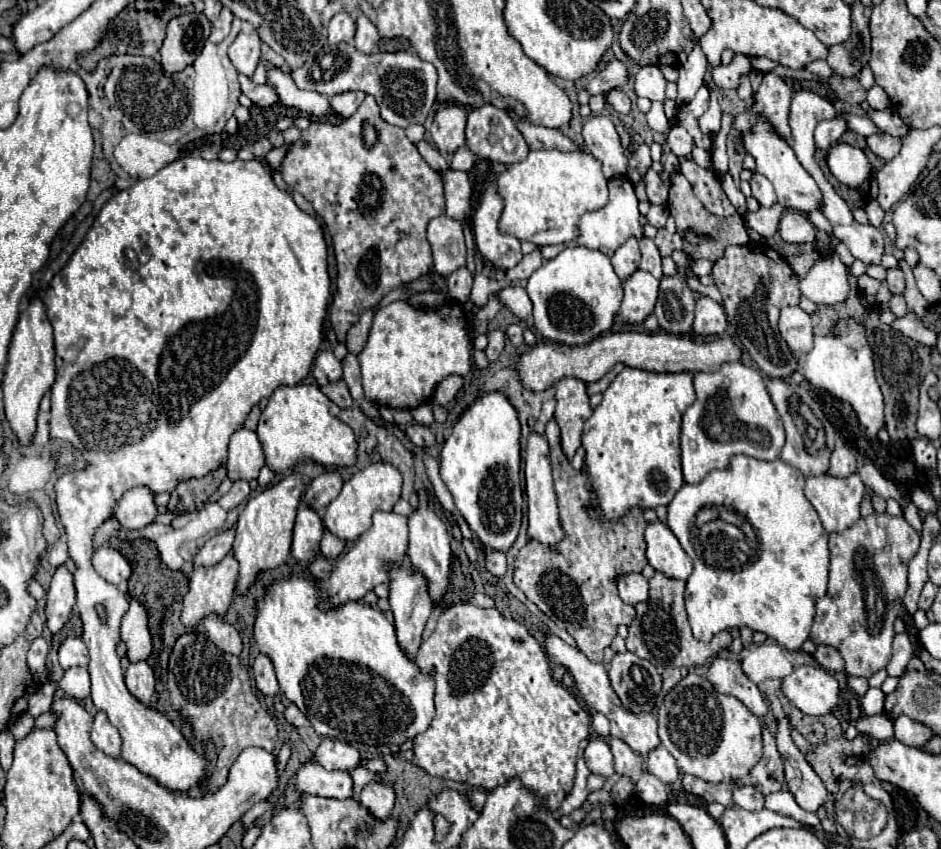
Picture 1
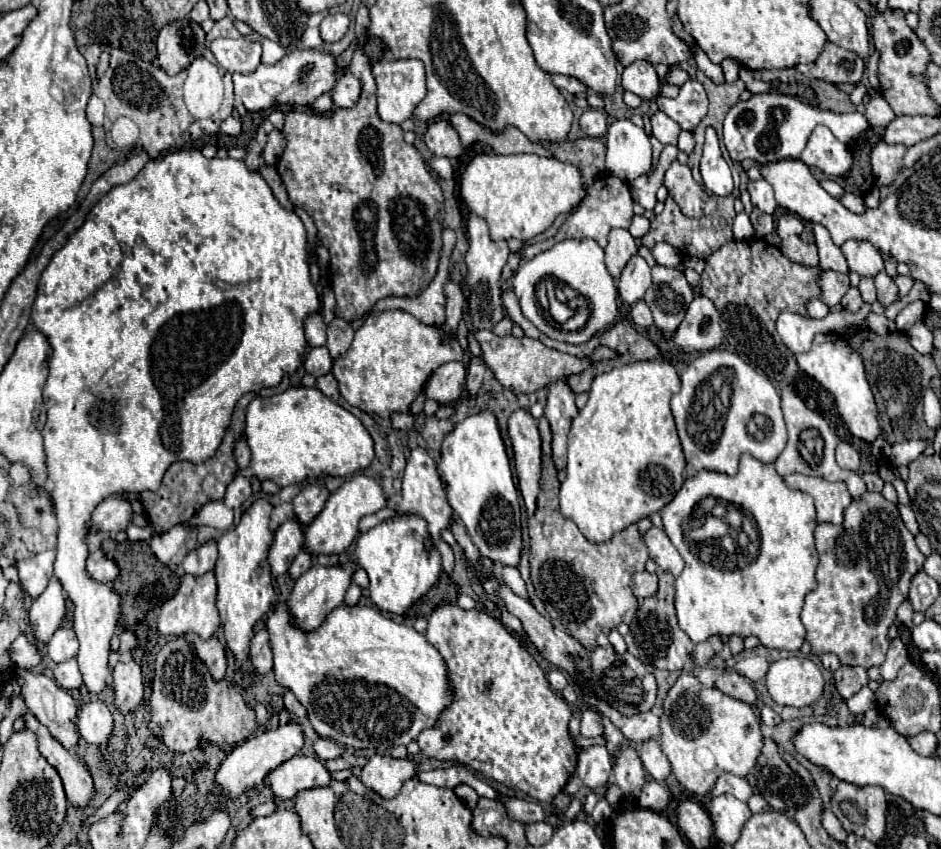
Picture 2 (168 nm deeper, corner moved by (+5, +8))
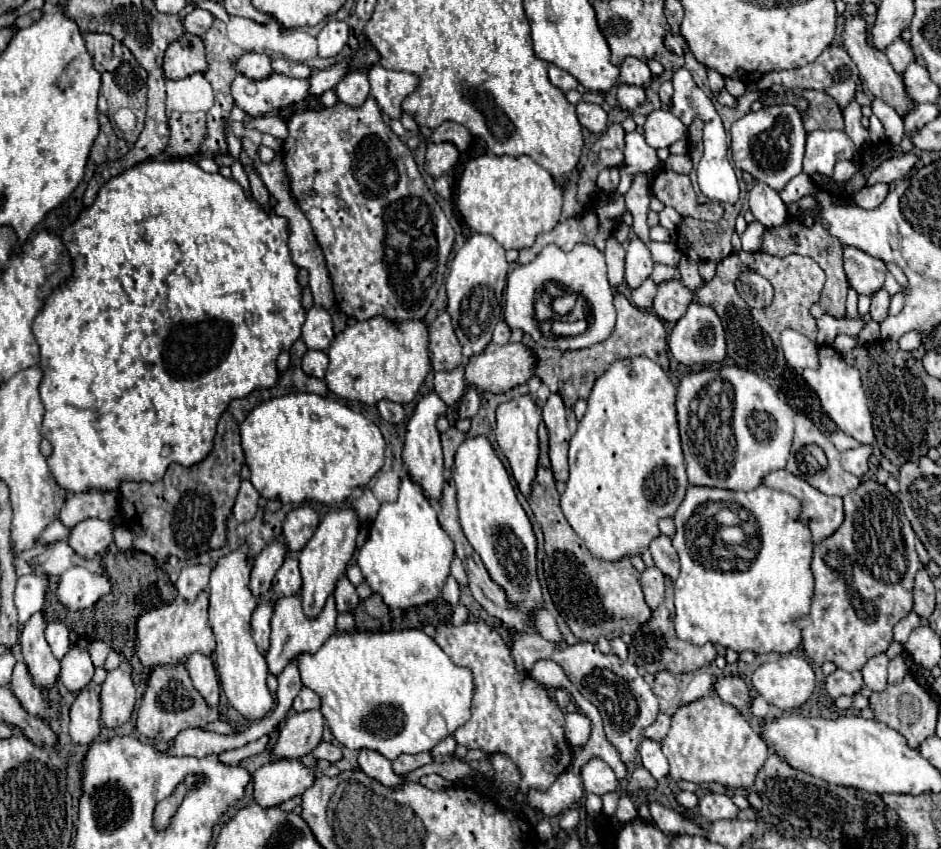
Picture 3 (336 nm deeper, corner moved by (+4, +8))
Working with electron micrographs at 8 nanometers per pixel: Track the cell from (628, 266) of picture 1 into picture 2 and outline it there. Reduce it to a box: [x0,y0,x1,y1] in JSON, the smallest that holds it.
[605,229,637,279]

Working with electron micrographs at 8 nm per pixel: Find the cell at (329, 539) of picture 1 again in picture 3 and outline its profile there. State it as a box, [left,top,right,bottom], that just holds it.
[334,577,358,613]

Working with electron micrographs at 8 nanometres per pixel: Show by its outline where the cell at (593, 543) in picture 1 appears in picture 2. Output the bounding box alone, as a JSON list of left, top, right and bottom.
[529,417,649,649]

